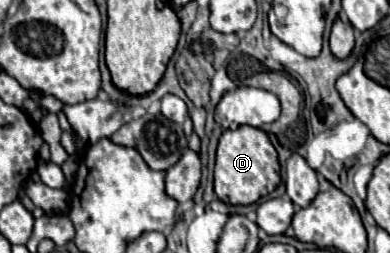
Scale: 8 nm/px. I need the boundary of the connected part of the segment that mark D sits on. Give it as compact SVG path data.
M241 125L235 131L223 131L215 161L215 193L223 203L249 205L259 201L282 182L279 171L278 153L265 131L247 125Z

